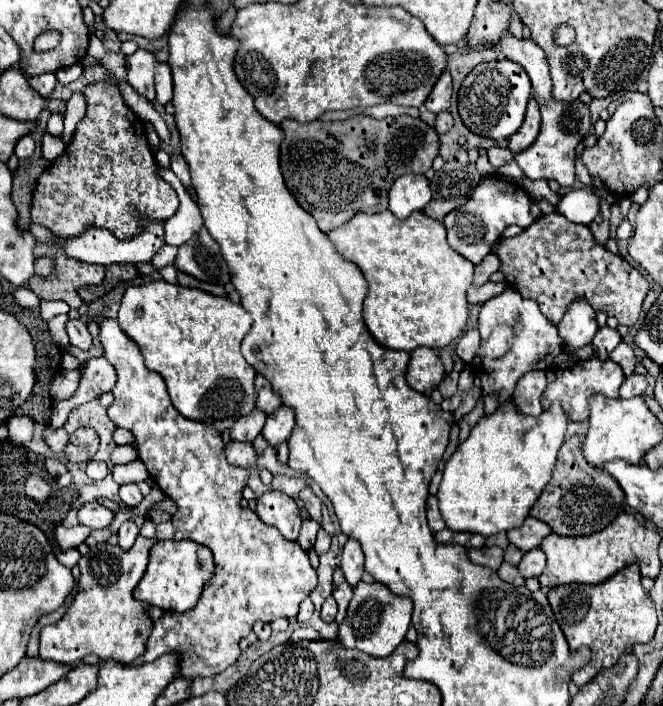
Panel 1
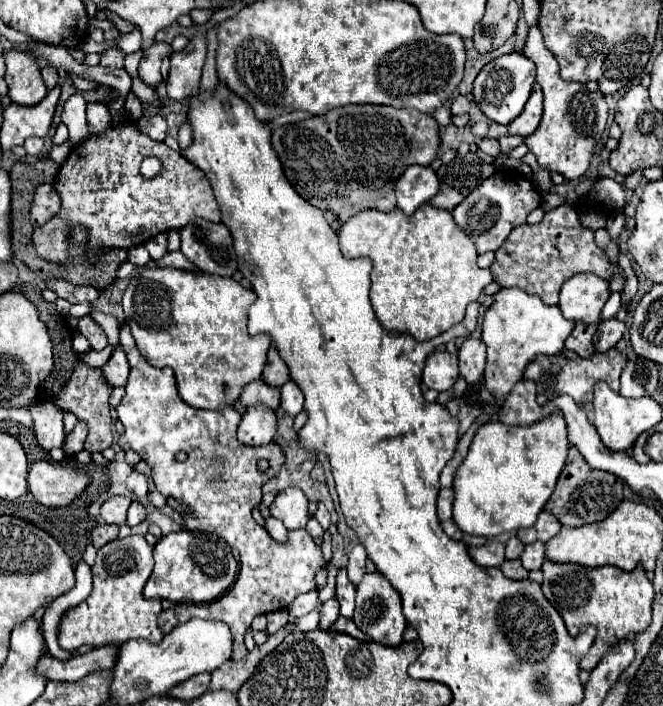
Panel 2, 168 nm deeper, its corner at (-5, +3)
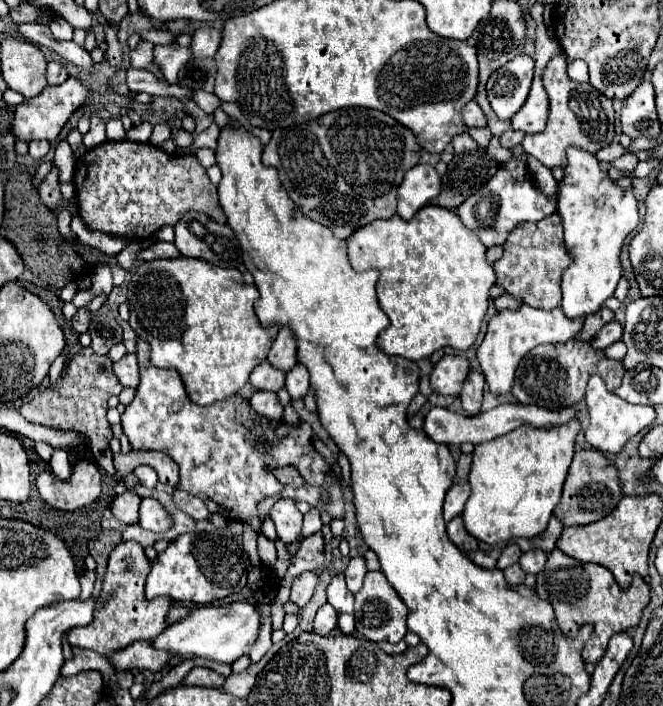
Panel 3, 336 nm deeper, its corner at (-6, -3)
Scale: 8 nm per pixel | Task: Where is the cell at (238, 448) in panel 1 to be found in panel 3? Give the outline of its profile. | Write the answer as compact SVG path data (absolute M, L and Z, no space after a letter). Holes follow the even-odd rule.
M255 391L249 401L251 401L251 407L259 415L265 415L265 417L277 419L277 421L283 417L283 405L279 403L277 393L273 393L273 391Z

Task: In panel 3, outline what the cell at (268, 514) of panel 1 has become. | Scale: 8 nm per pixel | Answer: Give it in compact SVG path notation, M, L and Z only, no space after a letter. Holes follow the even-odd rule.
M279 499L271 509L271 519L277 527L277 537L291 545L301 539L301 521L303 515L295 507L293 499Z

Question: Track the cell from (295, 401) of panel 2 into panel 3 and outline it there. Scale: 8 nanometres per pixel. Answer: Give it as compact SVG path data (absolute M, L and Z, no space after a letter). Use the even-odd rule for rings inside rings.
M295 363L295 367L287 373L287 383L285 383L291 399L303 399L307 395L307 389L309 389L309 371L301 365L301 363Z

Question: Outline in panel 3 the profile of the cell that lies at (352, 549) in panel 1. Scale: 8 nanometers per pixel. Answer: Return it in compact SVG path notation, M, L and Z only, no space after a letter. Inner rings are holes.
M353 557L345 569L345 577L347 577L347 587L357 593L363 585L363 579L365 579L365 573L367 573L367 567L365 567L365 559L363 557Z

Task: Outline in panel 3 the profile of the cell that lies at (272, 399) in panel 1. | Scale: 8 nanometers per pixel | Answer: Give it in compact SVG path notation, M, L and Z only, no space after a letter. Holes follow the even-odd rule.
M281 327L277 333L277 339L273 341L273 347L267 357L277 369L289 371L297 363L297 347L295 347L295 335L291 335L289 327Z

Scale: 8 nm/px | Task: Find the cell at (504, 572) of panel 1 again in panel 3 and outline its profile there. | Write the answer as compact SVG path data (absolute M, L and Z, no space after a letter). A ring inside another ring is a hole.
M511 565L503 573L505 573L505 579L507 579L509 585L521 585L525 581L525 573L519 565Z

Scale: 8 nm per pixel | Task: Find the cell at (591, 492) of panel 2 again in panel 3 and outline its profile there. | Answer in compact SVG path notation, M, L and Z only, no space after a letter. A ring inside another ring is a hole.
M581 449L573 457L573 463L569 467L569 475L565 481L563 497L561 497L559 505L555 507L553 515L563 525L587 525L587 523L599 521L605 515L609 515L617 507L621 497L623 497L623 493L621 493L621 485L619 485L617 467L601 451Z

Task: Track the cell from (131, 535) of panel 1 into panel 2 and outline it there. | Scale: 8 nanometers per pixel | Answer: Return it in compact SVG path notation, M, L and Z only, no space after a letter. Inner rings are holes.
M134 501L132 505L130 505L130 509L128 509L128 525L130 527L136 527L136 525L140 525L142 521L146 519L146 509L144 509L144 505L142 503L138 503L138 501Z

